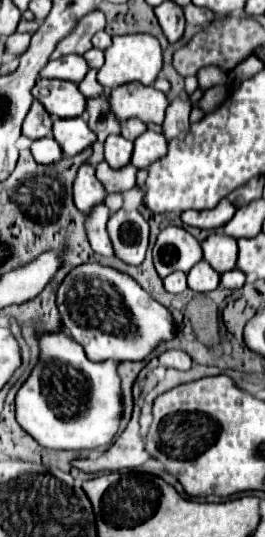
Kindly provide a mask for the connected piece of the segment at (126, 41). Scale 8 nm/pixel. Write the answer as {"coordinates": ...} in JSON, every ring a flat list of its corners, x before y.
{"coordinates":[[124,34,124,36,114,36,112,46,104,50,106,62,98,70,98,82,108,88,116,88,128,82,142,82,142,84,152,84,158,76,158,72,164,66,162,60,162,48,156,36,152,34]]}

